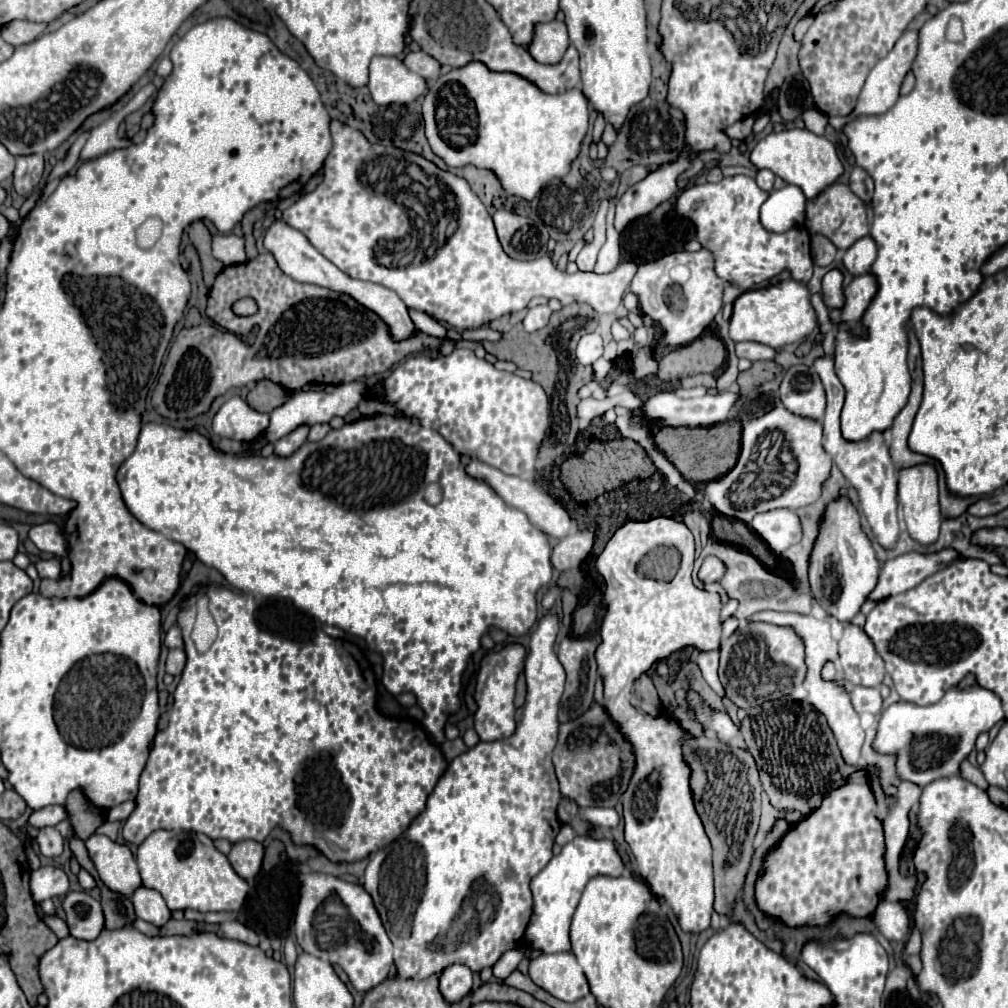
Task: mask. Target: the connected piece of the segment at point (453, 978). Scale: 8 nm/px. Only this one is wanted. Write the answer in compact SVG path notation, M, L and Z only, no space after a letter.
M453 964L445 968L439 976L439 990L449 1004L461 1002L471 992L471 986L473 986L473 974L463 964Z

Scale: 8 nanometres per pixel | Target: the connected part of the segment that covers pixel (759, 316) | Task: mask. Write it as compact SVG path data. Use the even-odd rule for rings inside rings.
M789 278L775 286L749 290L735 300L733 316L729 322L729 336L733 342L753 340L771 348L783 348L785 344L807 338L817 328L817 314L811 306L811 292L805 284Z

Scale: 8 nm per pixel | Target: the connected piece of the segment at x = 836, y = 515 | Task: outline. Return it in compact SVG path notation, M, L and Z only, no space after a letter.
M841 490L839 498L825 506L825 516L821 518L821 528L809 556L809 584L813 598L839 622L849 622L875 588L877 576L879 560L869 536L861 528L861 514L847 498L847 492Z

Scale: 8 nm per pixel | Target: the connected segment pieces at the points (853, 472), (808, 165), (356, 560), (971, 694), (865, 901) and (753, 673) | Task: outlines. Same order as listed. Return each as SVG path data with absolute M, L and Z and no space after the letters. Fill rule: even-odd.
M833 356L815 360L813 368L819 374L819 378L821 378L823 386L825 386L825 392L827 392L827 410L825 410L825 418L823 418L823 448L833 456L833 462L837 464L837 468L843 472L847 482L857 490L861 512L863 512L871 532L875 534L875 540L885 550L891 550L891 548L897 546L901 526L899 526L899 516L897 516L895 464L893 464L893 460L889 456L889 450L887 450L887 446L883 442L883 434L873 432L867 440L861 440L861 442L843 440L841 428L839 428L839 414L841 414L841 408L843 408L845 390L843 390L843 384L839 382L839 378L835 376Z
M805 128L773 132L761 138L751 152L751 162L757 168L769 168L775 176L783 178L787 184L799 186L807 196L807 200L817 198L825 188L837 182L839 176L843 174L843 164L837 156L835 146L827 138L817 136Z
M361 418L353 424L345 424L339 430L331 430L321 442L305 442L289 458L221 454L211 446L205 436L197 432L185 432L167 424L149 422L141 426L135 452L119 466L117 480L129 512L141 524L155 532L161 532L163 536L183 544L187 550L199 554L199 560L219 570L233 588L261 598L289 598L299 610L319 618L321 622L337 626L349 634L361 636L369 644L369 648L383 656L381 682L387 692L391 692L393 696L403 692L415 694L417 704L425 712L423 728L435 744L443 744L447 718L455 714L461 706L459 692L463 672L467 670L469 656L481 648L481 636L487 634L491 626L517 638L525 636L537 620L537 590L549 584L553 576L551 546L547 534L535 528L521 510L507 506L489 484L467 476L465 466L459 462L459 454L451 448L449 442L445 442L439 432L425 430L419 422L407 418ZM431 482L439 482L443 486L443 500L439 502L439 506L431 506L423 498L423 490Z
M981 686L949 688L937 704L917 706L909 702L895 702L881 712L873 750L879 754L895 756L895 772L899 780L909 780L919 788L929 782L957 776L961 762L969 758L979 734L989 732L997 722L1005 718L1001 698ZM897 756L907 756L911 766L897 766Z
M855 772L845 786L829 792L823 804L803 822L795 824L779 846L769 852L765 874L755 886L759 908L769 916L781 918L789 926L827 924L839 912L847 912L851 916L871 916L881 900L883 890L887 888L883 824L875 818L875 810L875 798L867 784L865 772Z
M745 622L739 630L735 630L723 644L721 644L721 664L719 664L719 680L725 688L727 698L739 706L739 708L753 708L757 704L763 704L765 700L777 700L777 696L785 696L791 692L793 684L803 682L807 672L805 666L805 652L803 642L797 638L797 634L791 628L773 626L765 622Z

